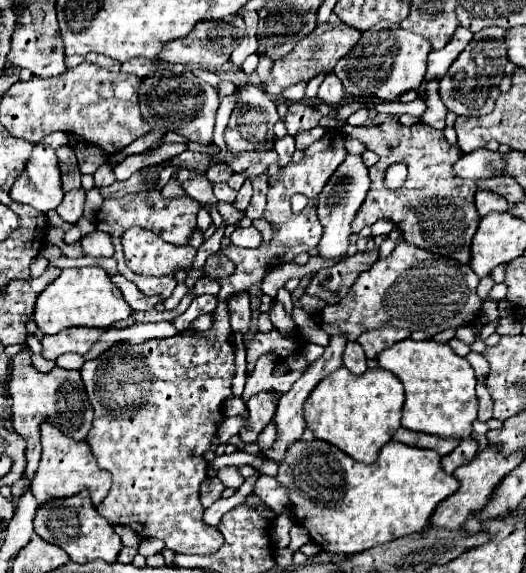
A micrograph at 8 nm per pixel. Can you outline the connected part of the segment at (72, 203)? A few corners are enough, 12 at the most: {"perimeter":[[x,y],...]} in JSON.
{"perimeter":[[84,188],[70,190],[56,212],[76,224],[84,210]]}

